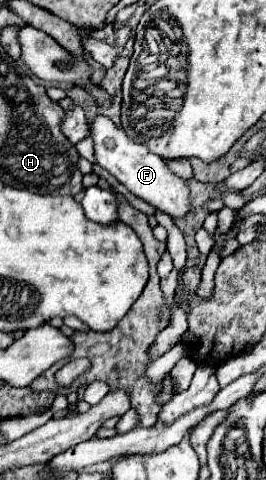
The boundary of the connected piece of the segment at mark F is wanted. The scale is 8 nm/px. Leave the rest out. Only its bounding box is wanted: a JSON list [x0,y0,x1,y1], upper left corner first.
[91,116,191,220]

